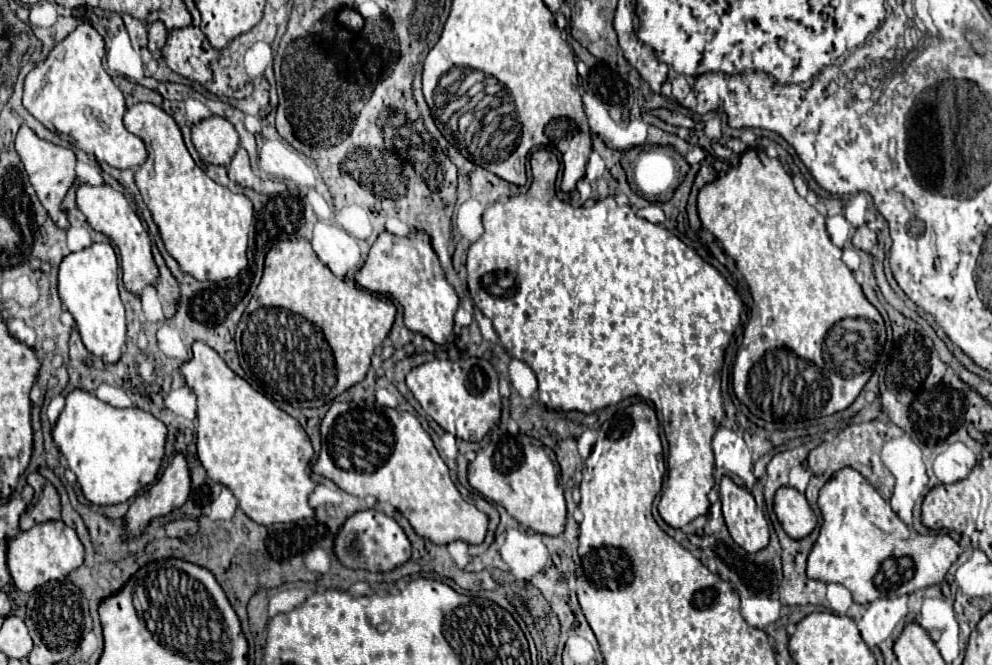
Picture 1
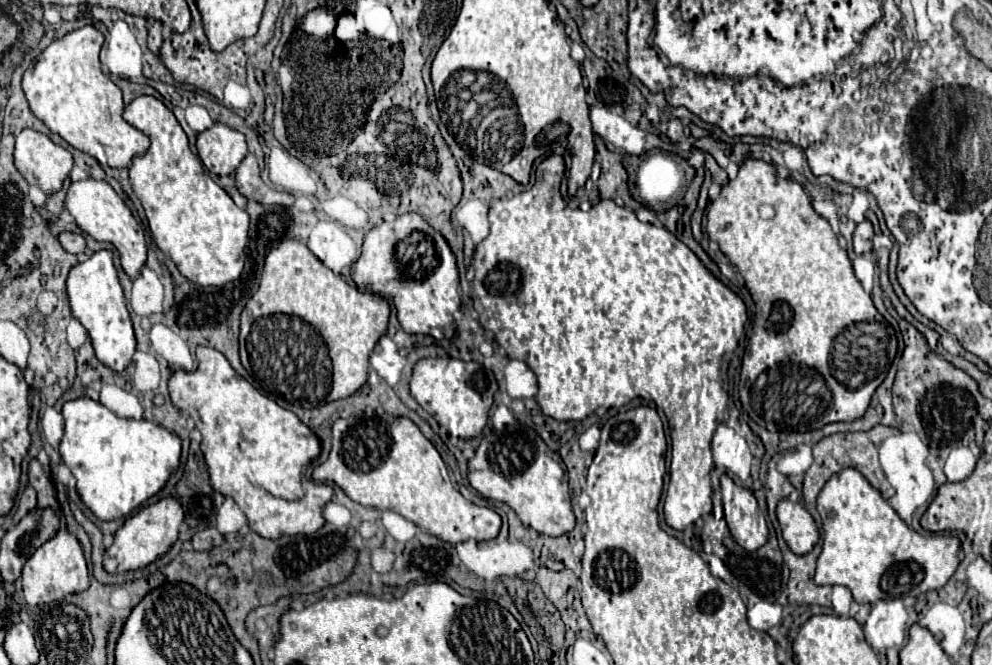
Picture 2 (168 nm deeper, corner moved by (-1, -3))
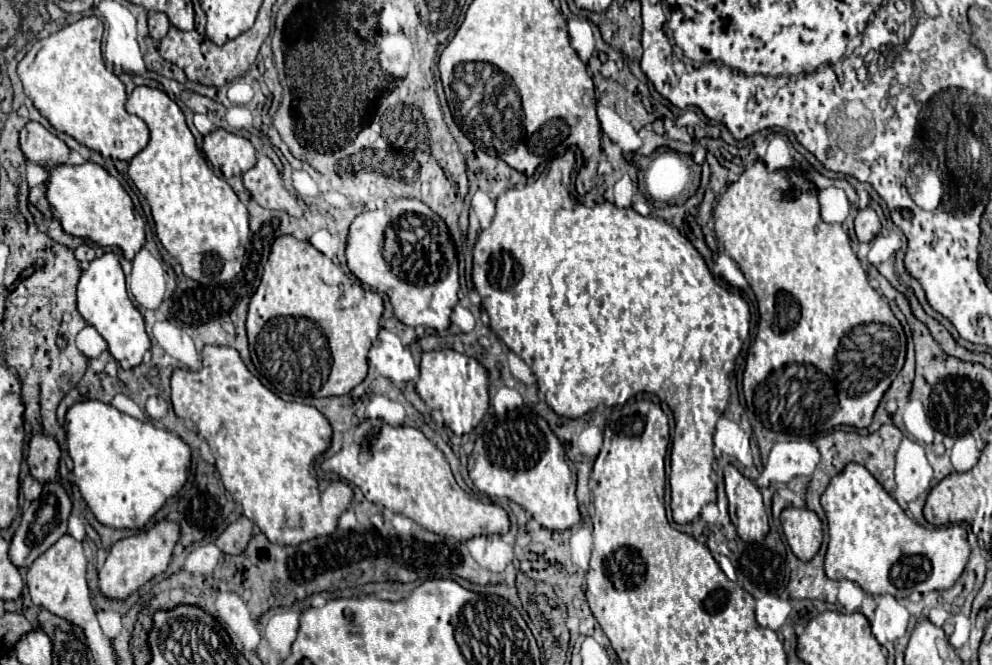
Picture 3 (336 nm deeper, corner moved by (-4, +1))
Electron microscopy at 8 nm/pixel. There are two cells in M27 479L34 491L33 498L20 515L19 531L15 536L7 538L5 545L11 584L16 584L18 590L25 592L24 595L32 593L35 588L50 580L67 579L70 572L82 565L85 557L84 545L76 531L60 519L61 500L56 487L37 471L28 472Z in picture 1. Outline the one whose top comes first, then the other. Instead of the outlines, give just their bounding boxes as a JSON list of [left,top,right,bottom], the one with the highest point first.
[[19,471,61,531],[5,520,85,593]]

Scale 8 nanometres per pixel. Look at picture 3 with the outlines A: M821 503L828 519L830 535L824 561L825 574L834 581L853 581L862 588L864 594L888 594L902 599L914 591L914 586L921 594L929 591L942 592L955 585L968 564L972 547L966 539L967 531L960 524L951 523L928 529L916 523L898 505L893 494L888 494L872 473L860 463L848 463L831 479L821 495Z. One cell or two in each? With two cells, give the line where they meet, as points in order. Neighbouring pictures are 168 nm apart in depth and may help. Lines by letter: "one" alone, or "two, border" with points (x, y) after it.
A: one

